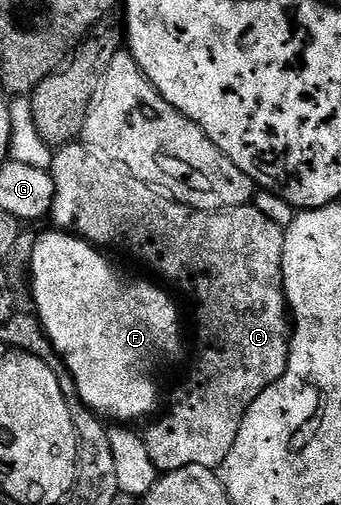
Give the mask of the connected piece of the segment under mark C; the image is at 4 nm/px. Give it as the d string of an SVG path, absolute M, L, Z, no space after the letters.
M85 143L61 146L55 152L48 172L54 176L56 183L56 195L49 215L55 230L73 233L106 251L127 249L152 272L159 273L163 282L179 285L190 296L194 317L198 320L198 358L186 382L179 387L174 406L166 414L163 412L157 419L151 420L145 426L144 436L150 464L155 470L171 473L189 465L217 470L224 459L228 459L232 443L236 443L236 435L248 407L252 407L252 403L256 403L258 396L272 387L272 383L279 381L288 367L292 314L282 286L284 229L262 214L254 203L229 211L191 209L147 181L132 176L117 161L110 160L106 154L91 149Z

